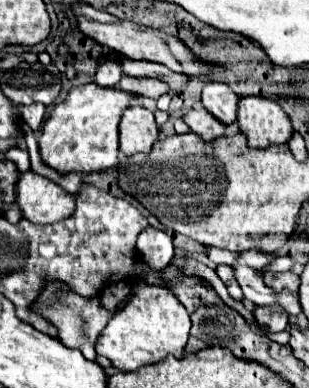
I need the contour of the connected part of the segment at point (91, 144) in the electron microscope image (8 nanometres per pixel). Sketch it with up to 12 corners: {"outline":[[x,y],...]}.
{"outline":[[73,88],[41,128],[57,174],[119,164],[119,118],[137,100]]}

